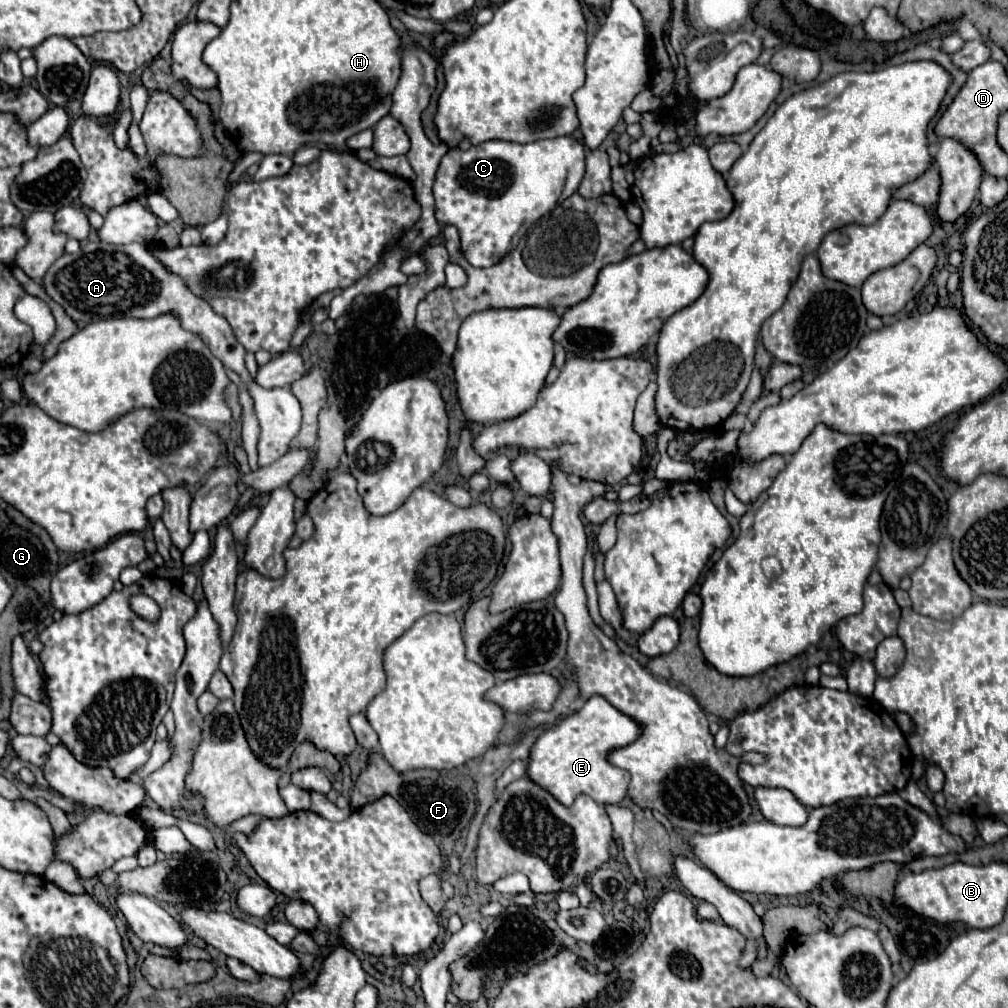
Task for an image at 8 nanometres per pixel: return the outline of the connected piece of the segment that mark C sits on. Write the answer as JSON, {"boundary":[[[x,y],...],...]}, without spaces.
{"boundary":[[[571,136],[551,138],[551,140],[537,140],[531,144],[515,144],[505,140],[487,140],[469,150],[453,148],[449,150],[441,166],[437,170],[437,180],[433,186],[435,194],[435,208],[437,220],[441,224],[457,226],[461,234],[461,250],[471,266],[485,268],[497,264],[517,242],[521,236],[531,228],[531,224],[553,210],[559,200],[563,200],[567,192],[567,176],[569,170],[579,170],[579,184],[581,176],[585,174],[585,148]]]}

